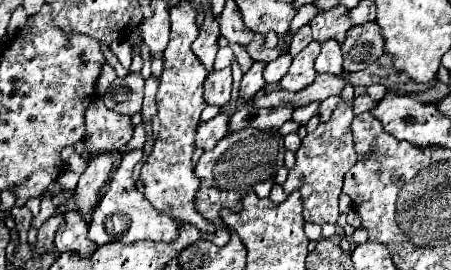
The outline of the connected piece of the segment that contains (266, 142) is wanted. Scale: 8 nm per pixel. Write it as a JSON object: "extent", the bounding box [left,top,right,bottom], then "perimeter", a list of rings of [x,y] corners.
{"extent":[196,127,284,245],"perimeter":[[[246,127],[236,133],[228,133],[214,149],[206,151],[198,163],[196,163],[196,175],[200,177],[200,189],[196,193],[196,209],[200,215],[204,215],[208,221],[216,225],[216,233],[212,235],[214,245],[226,245],[230,239],[228,227],[220,219],[220,209],[230,207],[230,209],[240,209],[240,199],[260,185],[262,189],[272,189],[274,179],[278,169],[284,165],[284,135],[276,129],[260,131],[254,127]]]}

